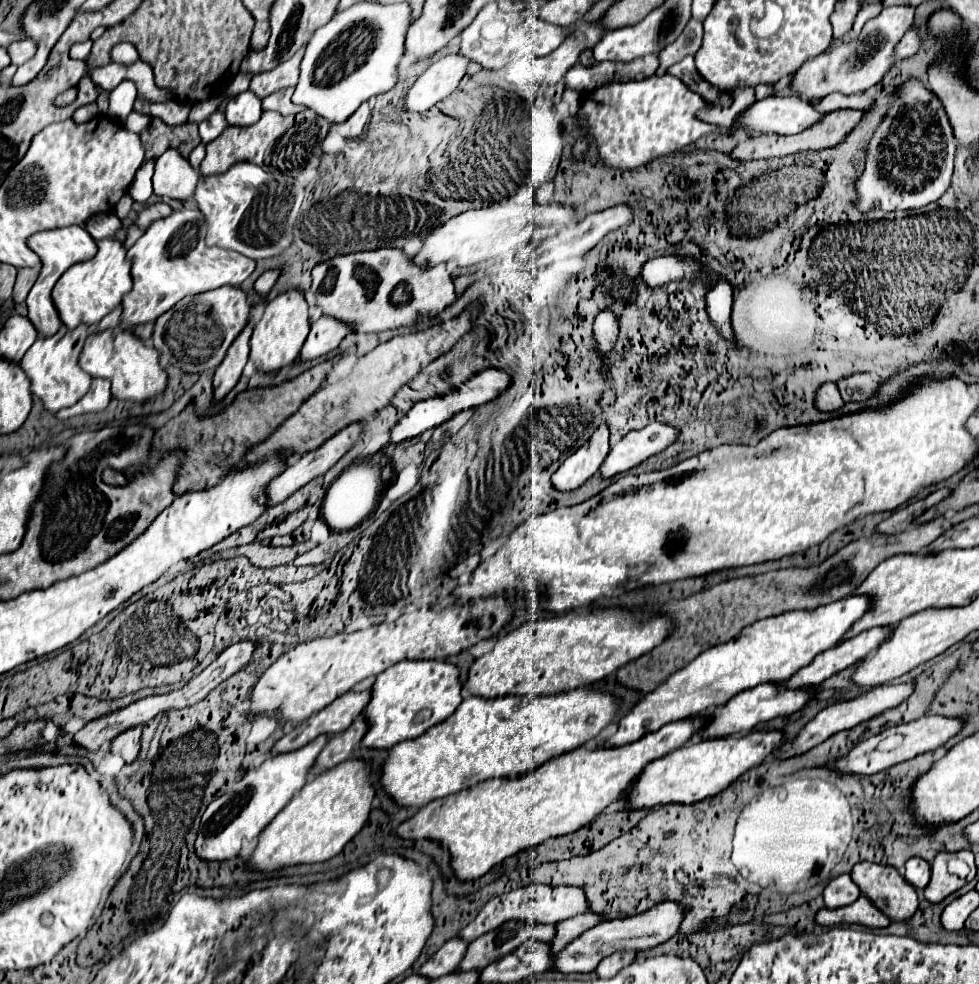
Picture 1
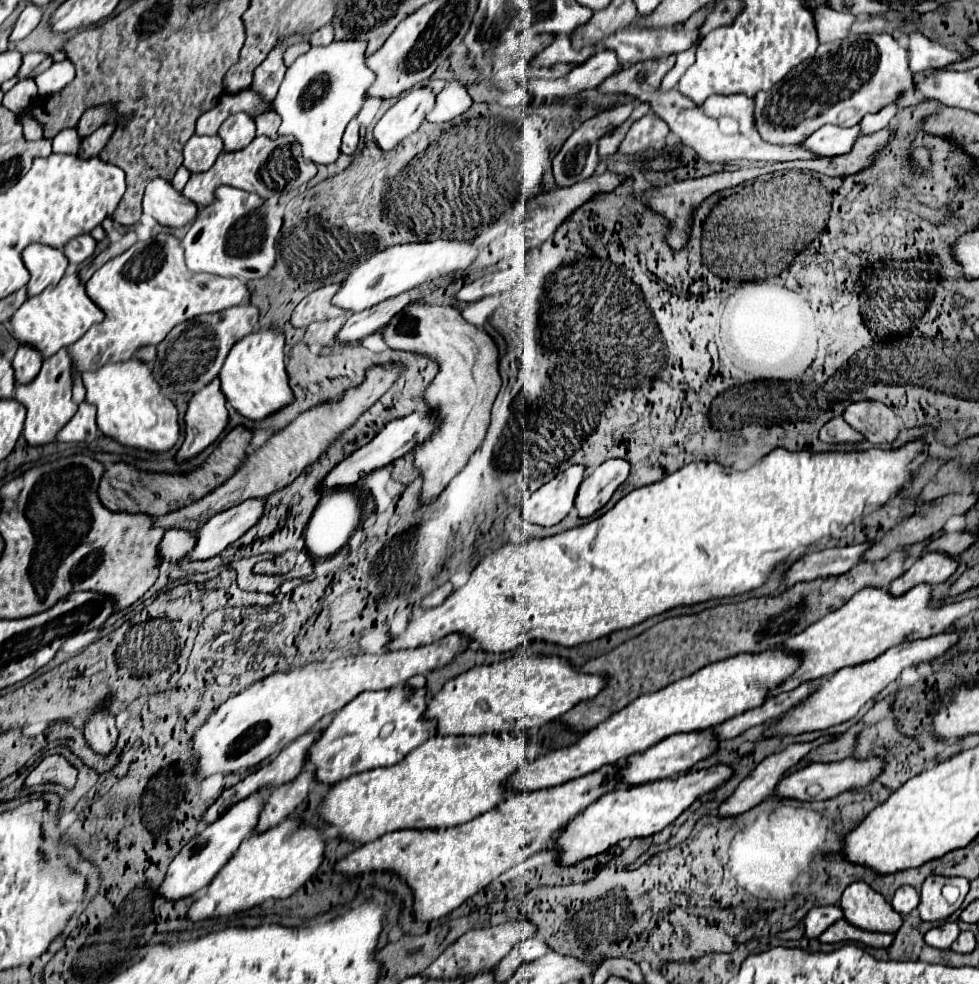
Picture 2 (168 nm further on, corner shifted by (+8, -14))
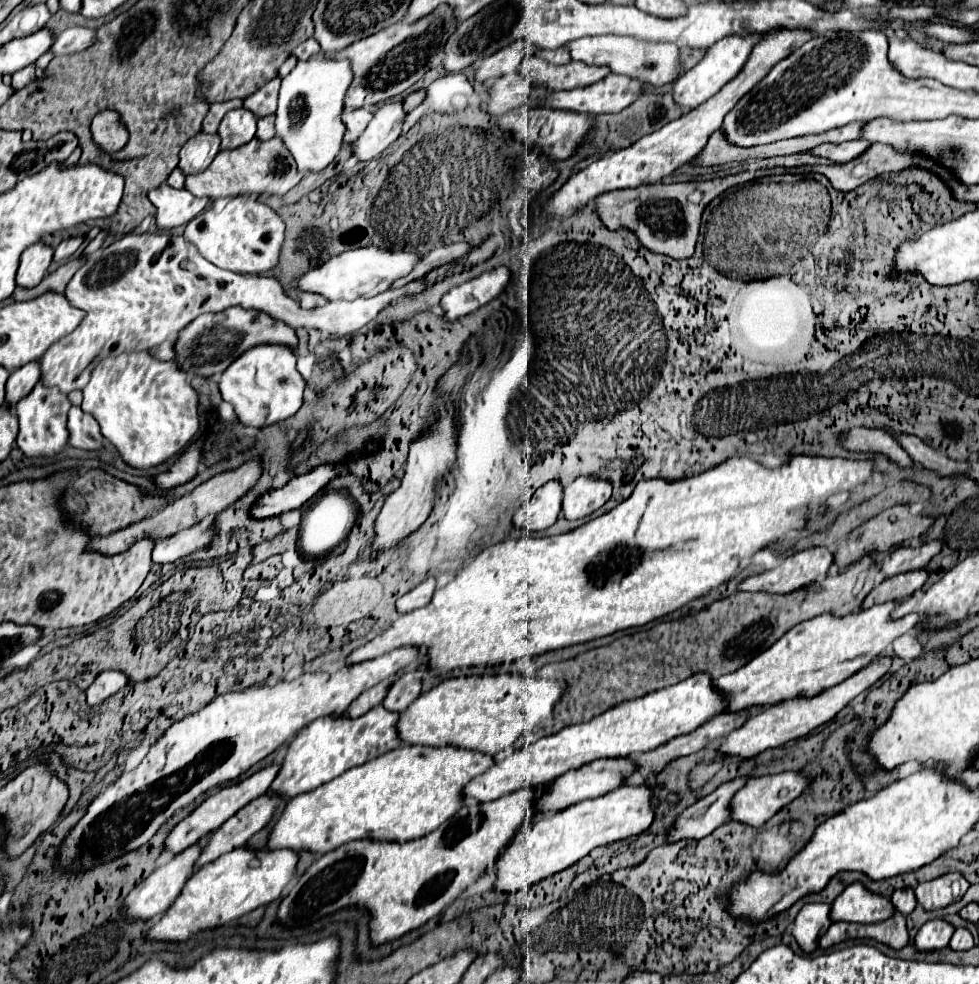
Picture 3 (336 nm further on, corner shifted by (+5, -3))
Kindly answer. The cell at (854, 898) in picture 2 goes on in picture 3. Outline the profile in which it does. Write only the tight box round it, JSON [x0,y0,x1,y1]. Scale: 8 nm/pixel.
[833,881,895,923]

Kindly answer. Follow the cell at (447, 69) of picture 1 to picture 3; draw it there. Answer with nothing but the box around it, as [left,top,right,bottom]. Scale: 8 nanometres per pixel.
[353,101,407,161]

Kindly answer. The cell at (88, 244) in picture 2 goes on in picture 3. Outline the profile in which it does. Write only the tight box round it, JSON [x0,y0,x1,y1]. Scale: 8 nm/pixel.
[53,237,85,261]

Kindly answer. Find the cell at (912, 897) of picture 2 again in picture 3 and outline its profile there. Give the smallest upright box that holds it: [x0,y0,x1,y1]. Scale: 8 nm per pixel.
[891,887,917,913]

